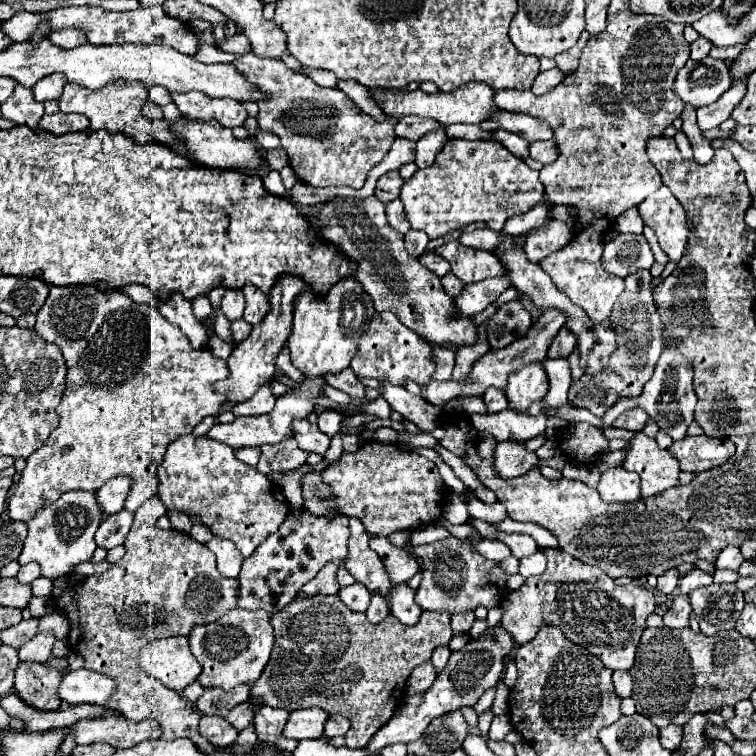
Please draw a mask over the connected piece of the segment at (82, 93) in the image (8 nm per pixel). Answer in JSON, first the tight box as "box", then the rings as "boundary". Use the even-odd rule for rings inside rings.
{"box":[60,82,152,144],"boundary":[[[110,82],[102,90],[84,90],[78,84],[66,84],[60,96],[60,112],[80,112],[88,116],[90,130],[108,130],[112,134],[120,132],[132,138],[138,144],[152,142],[150,138],[150,120],[142,116],[140,108],[148,98],[148,88],[140,84],[126,84],[126,82]],[[102,92],[102,94],[98,94]]]}

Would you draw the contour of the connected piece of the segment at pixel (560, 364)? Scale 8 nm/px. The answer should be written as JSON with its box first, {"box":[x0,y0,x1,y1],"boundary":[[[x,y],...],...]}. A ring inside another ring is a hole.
{"box":[542,356,572,416],"boundary":[[[546,356],[542,360],[542,366],[544,366],[544,370],[548,372],[548,378],[550,378],[550,390],[544,398],[544,402],[550,406],[546,416],[550,416],[552,408],[568,402],[566,394],[568,394],[568,388],[572,384],[572,372],[570,372],[570,364],[568,364],[566,358],[548,358]]]}

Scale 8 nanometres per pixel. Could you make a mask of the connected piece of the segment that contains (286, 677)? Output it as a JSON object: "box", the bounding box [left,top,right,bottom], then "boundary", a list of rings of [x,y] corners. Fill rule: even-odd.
{"box":[250,596,452,750],"boundary":[[[314,596],[306,600],[294,600],[288,608],[280,610],[272,616],[272,628],[276,634],[276,642],[272,648],[272,658],[264,668],[258,682],[250,688],[250,694],[260,700],[264,706],[298,710],[318,706],[328,714],[342,714],[350,720],[352,728],[346,734],[346,746],[356,750],[364,748],[376,728],[388,722],[396,712],[400,700],[404,698],[406,680],[410,672],[430,660],[432,650],[440,644],[448,644],[452,638],[450,616],[444,612],[422,612],[422,618],[416,626],[400,624],[392,614],[386,616],[378,626],[366,620],[366,614],[352,612],[342,604],[338,596]]]}

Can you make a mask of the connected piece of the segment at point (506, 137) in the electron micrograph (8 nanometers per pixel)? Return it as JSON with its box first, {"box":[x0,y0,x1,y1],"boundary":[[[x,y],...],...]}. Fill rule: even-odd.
{"box":[494,130,528,160],"boundary":[[[496,130],[494,132],[494,140],[498,140],[500,144],[504,144],[514,156],[518,156],[518,158],[522,158],[522,160],[526,160],[528,158],[528,142],[524,140],[524,138],[520,138],[520,136],[516,136],[516,134],[512,134],[512,132],[506,132],[506,130]]]}

